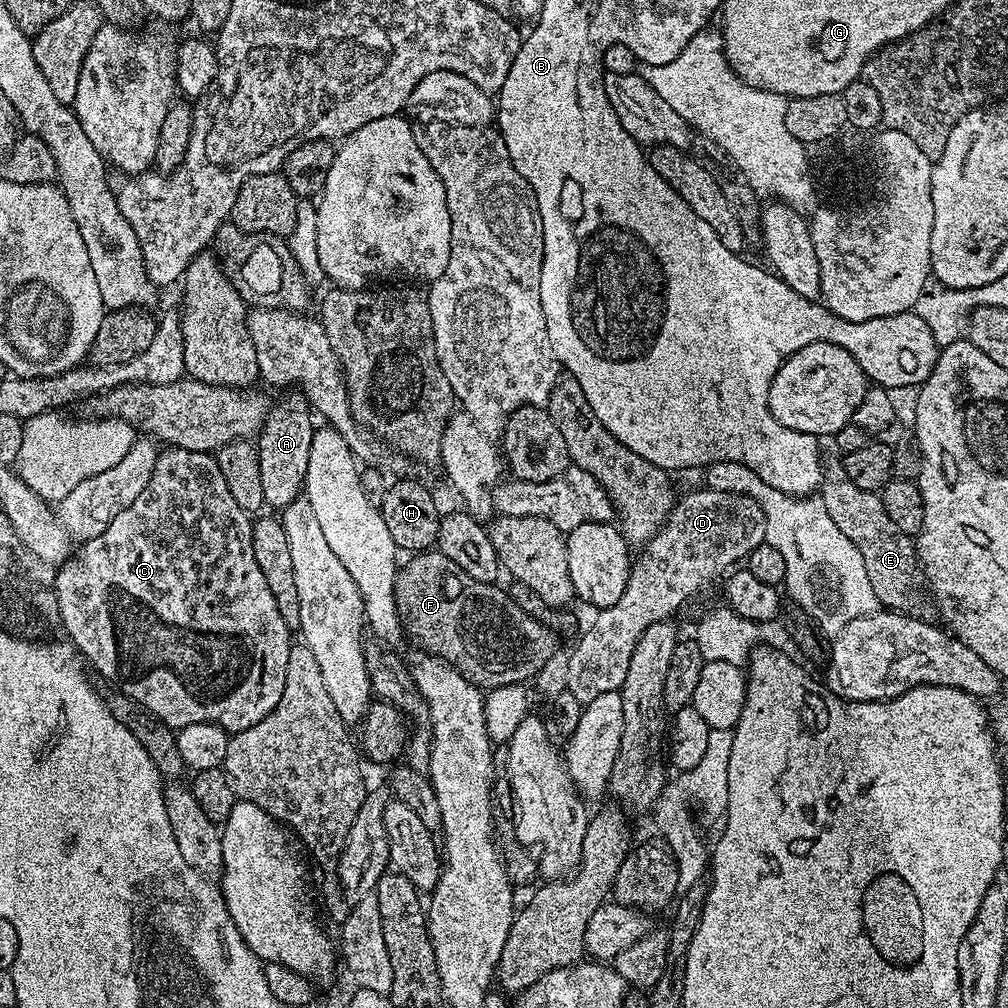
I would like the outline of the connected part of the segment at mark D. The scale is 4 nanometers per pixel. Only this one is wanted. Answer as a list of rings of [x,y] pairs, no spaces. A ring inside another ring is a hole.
[[[700,486],[697,492],[688,492],[679,497],[676,501],[675,507],[672,508],[672,512],[668,516],[668,521],[660,528],[659,532],[654,534],[654,538],[649,540],[646,547],[643,549],[644,557],[641,560],[637,559],[632,565],[632,574],[628,577],[628,585],[626,590],[622,594],[622,598],[618,598],[618,602],[614,602],[614,606],[609,608],[599,609],[595,613],[596,617],[592,620],[592,625],[583,632],[582,635],[575,641],[576,649],[572,652],[572,657],[568,660],[568,680],[566,680],[566,687],[571,693],[578,698],[578,702],[583,705],[594,702],[594,698],[600,697],[602,694],[610,694],[611,692],[619,692],[622,682],[626,682],[626,670],[630,670],[630,658],[634,654],[634,646],[638,646],[638,642],[642,638],[642,634],[652,624],[658,623],[660,620],[667,620],[675,617],[675,612],[703,586],[707,580],[712,580],[715,576],[723,577],[725,573],[729,571],[733,566],[743,561],[756,547],[764,543],[764,535],[766,534],[766,518],[764,517],[764,511],[762,506],[758,506],[758,502],[754,502],[754,498],[749,496],[743,496],[742,494],[734,494],[733,492],[723,492],[722,490],[714,490],[707,486]]]

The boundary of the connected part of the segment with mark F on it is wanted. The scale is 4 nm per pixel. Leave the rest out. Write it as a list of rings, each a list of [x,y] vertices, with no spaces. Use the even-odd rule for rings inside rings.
[[[429,550],[411,557],[408,565],[396,573],[396,613],[404,626],[407,639],[413,640],[421,653],[437,656],[452,664],[471,684],[481,690],[496,687],[523,685],[531,676],[536,676],[552,660],[556,652],[558,637],[542,622],[538,622],[522,606],[512,600],[507,591],[500,589],[499,583],[487,584],[470,578],[462,566],[454,566],[439,550]]]

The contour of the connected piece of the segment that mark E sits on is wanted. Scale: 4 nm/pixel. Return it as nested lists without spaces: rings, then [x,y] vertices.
[[[837,459],[824,464],[824,482],[818,489],[818,496],[824,501],[826,514],[830,514],[830,518],[834,518],[834,526],[838,526],[838,530],[842,530],[842,534],[846,534],[846,538],[850,538],[850,542],[854,542],[858,554],[862,554],[862,562],[866,562],[866,575],[870,577],[870,590],[874,590],[881,609],[905,614],[916,610],[912,609],[920,604],[920,596],[916,593],[916,580],[918,584],[916,546],[913,537],[902,534],[902,530],[898,530],[898,526],[894,526],[890,514],[886,514],[886,506],[882,506],[879,495],[854,486],[854,482],[850,482],[850,474],[846,474],[843,463]]]

